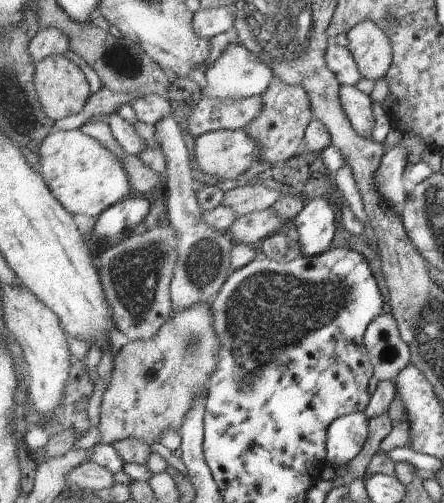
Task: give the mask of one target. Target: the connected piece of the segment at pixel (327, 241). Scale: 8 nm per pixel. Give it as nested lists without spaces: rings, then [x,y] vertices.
[[[313,198],[294,218],[301,255],[317,256],[331,246],[335,236],[335,208],[328,198]]]

